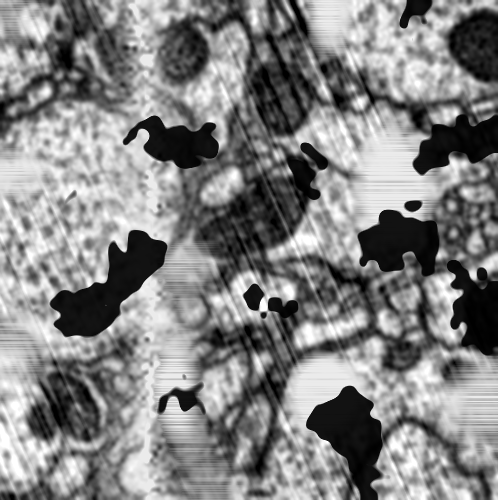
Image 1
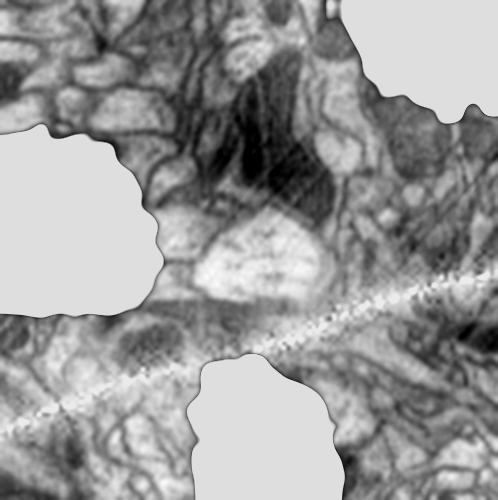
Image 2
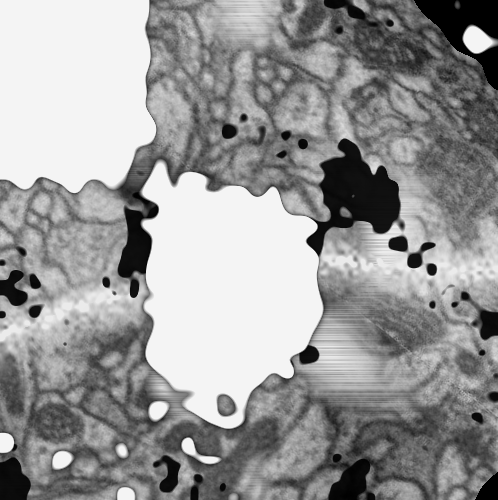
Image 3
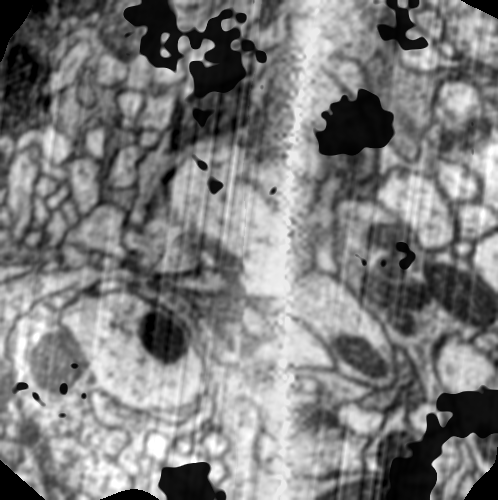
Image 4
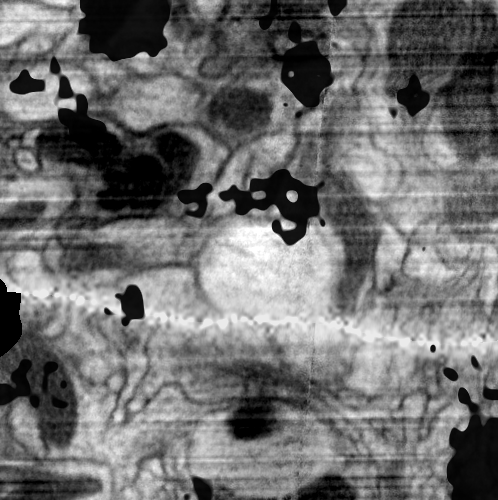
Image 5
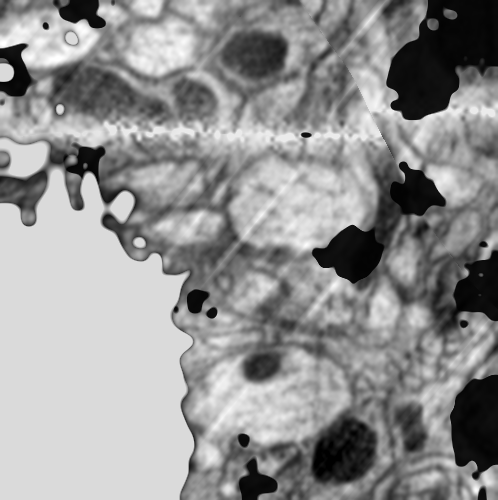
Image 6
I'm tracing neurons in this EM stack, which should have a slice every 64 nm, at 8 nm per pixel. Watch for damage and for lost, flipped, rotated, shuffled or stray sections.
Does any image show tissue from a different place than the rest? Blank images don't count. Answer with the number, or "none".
1

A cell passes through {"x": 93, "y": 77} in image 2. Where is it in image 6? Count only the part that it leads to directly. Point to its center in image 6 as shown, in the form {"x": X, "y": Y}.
{"x": 146, "y": 4}

